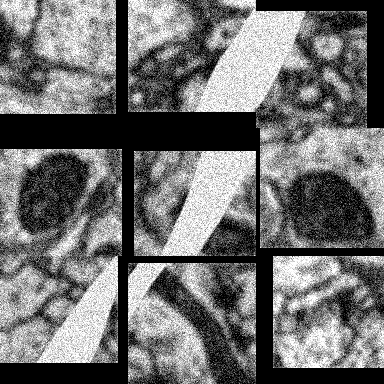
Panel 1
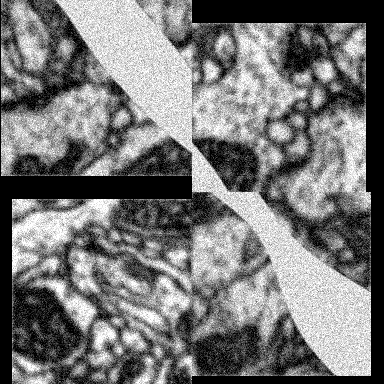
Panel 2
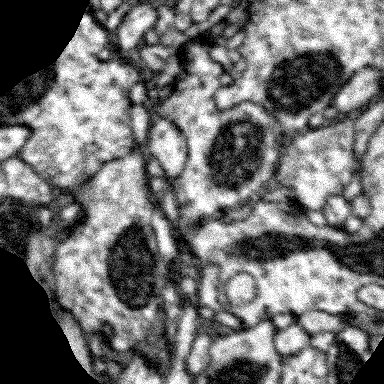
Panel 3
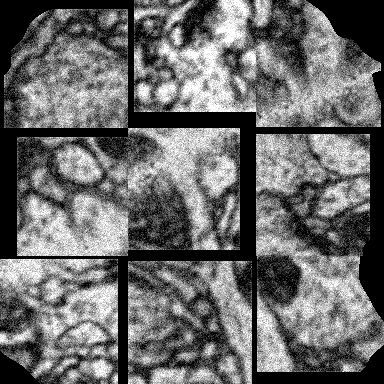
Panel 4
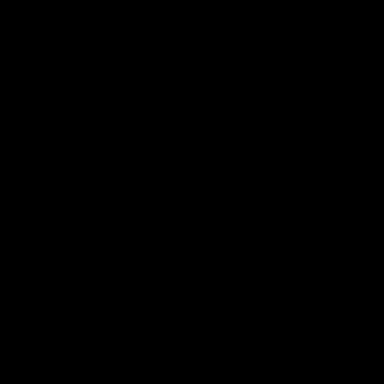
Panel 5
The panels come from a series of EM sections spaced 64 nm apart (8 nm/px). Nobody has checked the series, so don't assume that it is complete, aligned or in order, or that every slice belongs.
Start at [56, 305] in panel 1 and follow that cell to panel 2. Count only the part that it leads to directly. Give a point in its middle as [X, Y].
[105, 334]

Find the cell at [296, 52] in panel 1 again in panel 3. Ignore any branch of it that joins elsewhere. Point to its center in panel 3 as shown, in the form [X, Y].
[141, 18]

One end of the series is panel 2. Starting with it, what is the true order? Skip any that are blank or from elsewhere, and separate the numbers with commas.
2, 4, 3, 1

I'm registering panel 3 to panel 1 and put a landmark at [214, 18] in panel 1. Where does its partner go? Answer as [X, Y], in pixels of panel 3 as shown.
[140, 51]

